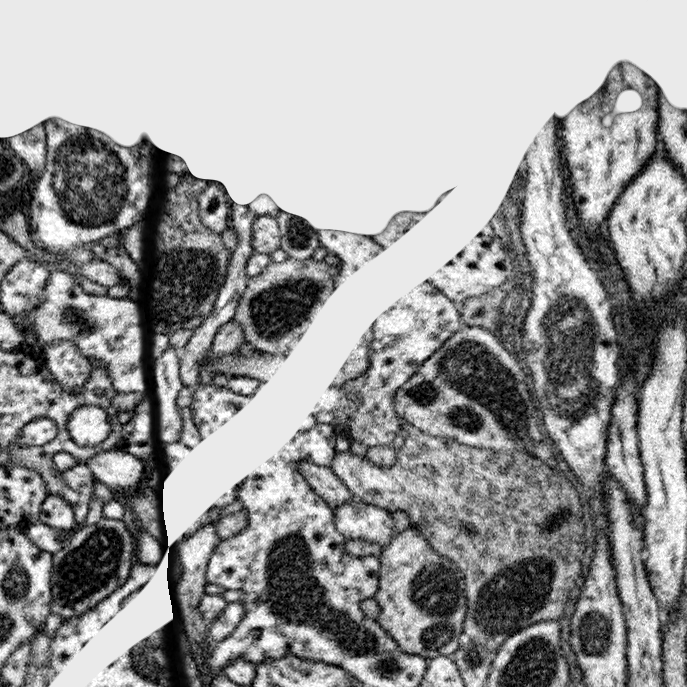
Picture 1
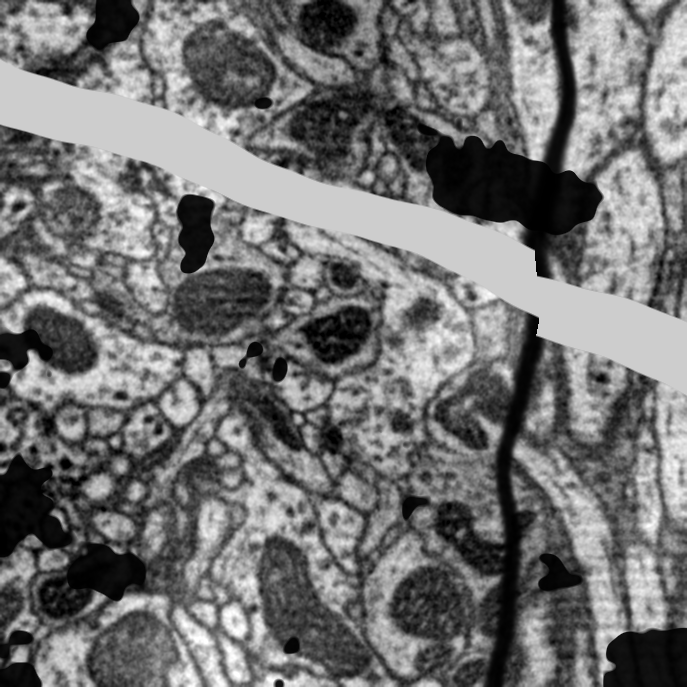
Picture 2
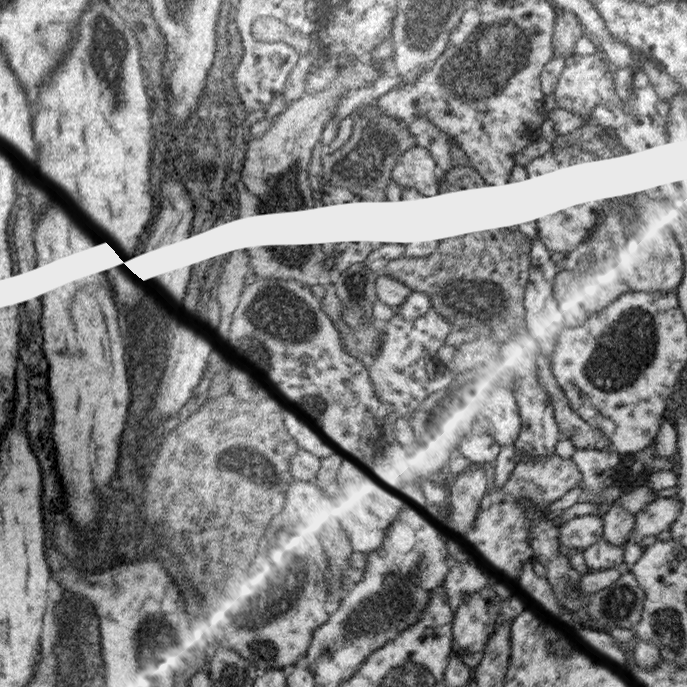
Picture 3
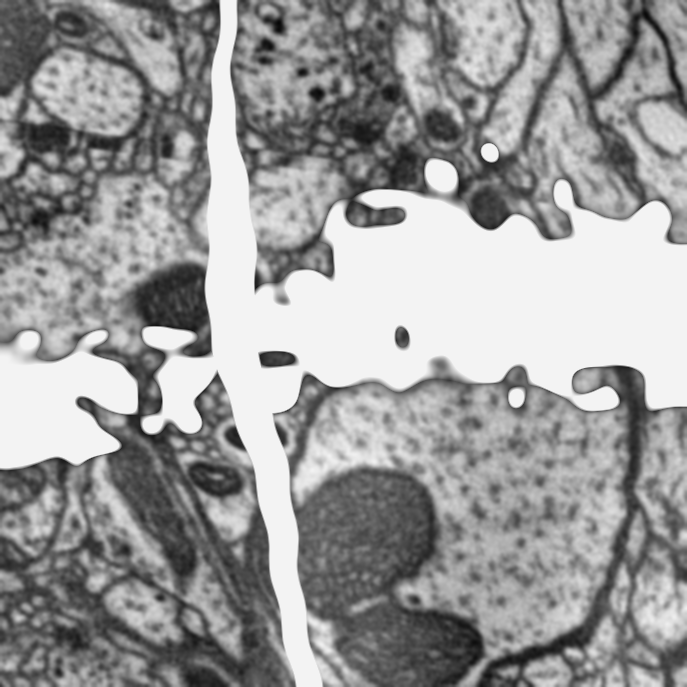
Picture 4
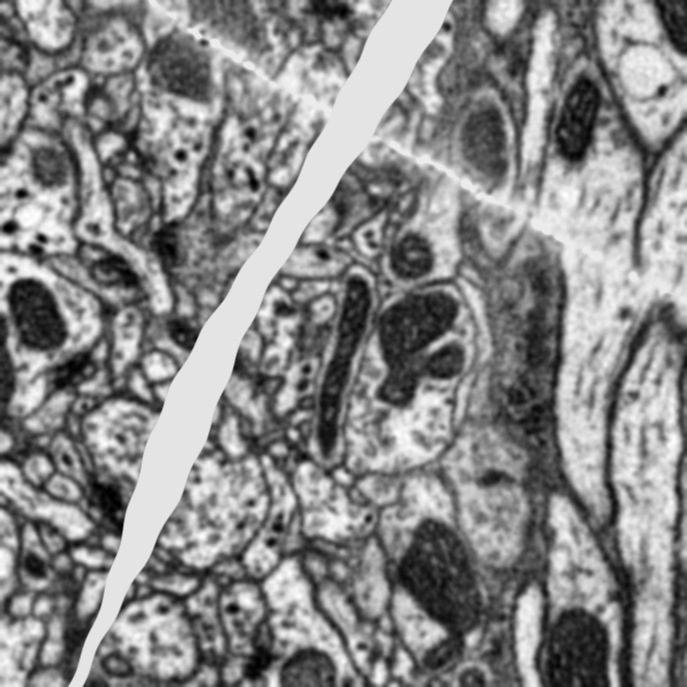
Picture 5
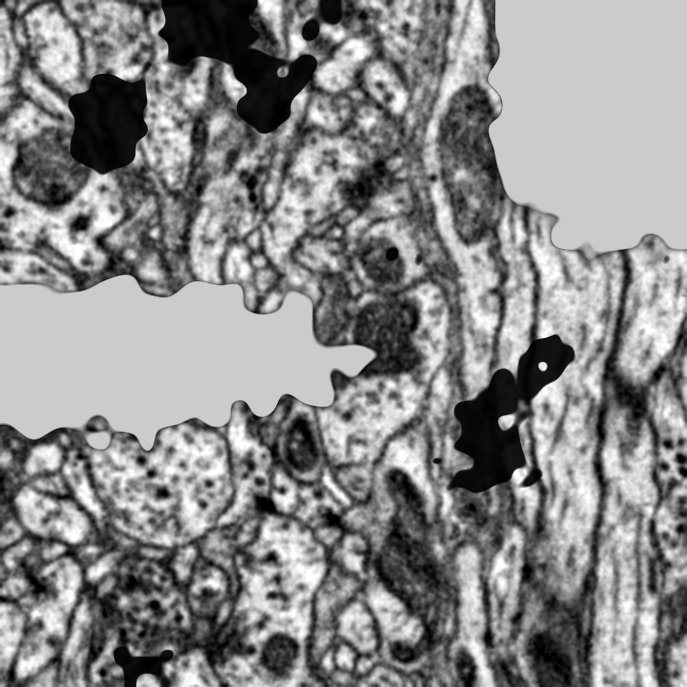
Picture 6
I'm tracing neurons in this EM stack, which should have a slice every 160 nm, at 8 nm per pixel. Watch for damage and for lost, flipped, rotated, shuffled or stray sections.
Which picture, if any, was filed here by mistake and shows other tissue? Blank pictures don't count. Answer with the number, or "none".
4

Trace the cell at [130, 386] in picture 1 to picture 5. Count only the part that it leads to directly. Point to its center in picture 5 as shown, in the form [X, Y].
[51, 325]

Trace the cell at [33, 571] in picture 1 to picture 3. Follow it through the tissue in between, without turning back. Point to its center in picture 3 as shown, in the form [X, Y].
[667, 575]

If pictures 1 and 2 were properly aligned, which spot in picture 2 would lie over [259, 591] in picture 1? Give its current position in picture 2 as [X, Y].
[262, 605]

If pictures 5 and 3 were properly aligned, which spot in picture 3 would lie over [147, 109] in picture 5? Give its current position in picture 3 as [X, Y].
[534, 86]

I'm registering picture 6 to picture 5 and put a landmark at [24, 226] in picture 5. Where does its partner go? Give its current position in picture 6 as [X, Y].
[28, 228]

